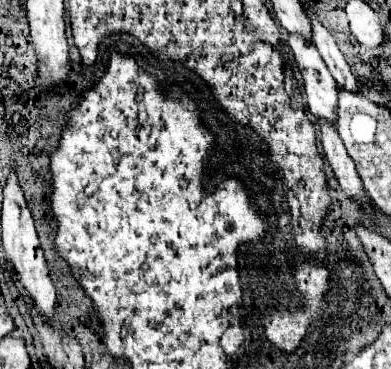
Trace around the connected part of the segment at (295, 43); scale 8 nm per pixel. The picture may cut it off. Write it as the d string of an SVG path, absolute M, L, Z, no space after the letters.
M289 34L287 44L295 54L295 62L303 74L303 86L307 94L307 108L313 116L325 118L335 124L337 108L337 82L327 70L321 54L299 34Z

